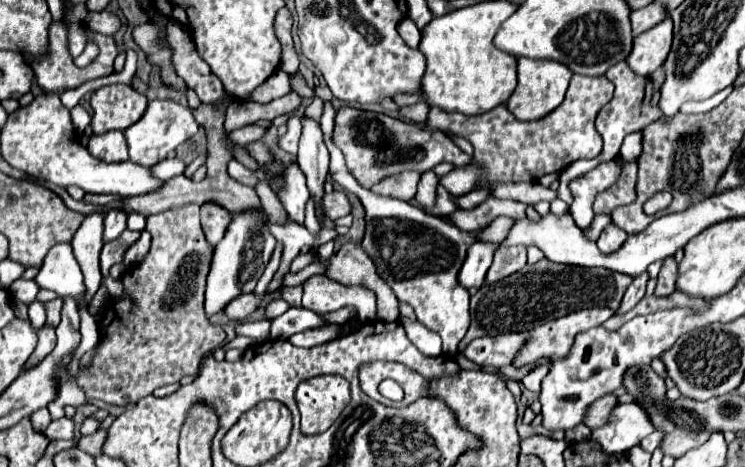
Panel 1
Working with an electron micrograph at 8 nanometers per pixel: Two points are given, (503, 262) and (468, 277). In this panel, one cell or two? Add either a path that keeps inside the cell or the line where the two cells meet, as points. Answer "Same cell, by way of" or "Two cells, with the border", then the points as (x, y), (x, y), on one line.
Two cells, with the border (486, 283), (486, 275), (488, 274), (489, 268), (492, 266), (492, 261), (496, 249), (498, 248), (498, 245)

